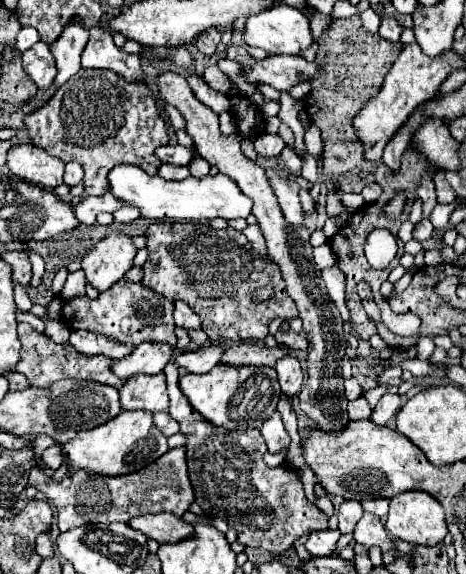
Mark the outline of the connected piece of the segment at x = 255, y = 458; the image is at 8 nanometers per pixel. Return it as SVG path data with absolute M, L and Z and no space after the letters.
M170 361L164 373L170 395L168 413L180 423L180 431L186 437L188 475L196 493L196 503L204 513L220 517L228 527L236 529L238 543L262 547L272 553L284 553L310 531L328 529L324 511L306 499L298 471L288 463L274 469L264 463L262 455L266 453L266 443L258 429L214 429L214 425L202 421L202 417L190 409L186 397L182 397L182 391L178 389L178 365Z

